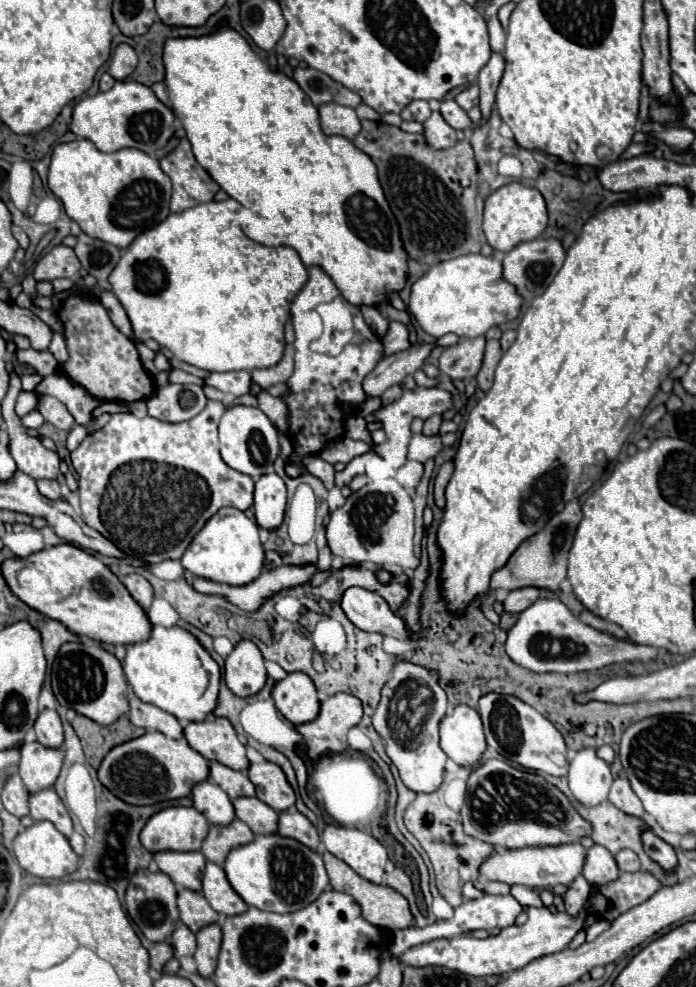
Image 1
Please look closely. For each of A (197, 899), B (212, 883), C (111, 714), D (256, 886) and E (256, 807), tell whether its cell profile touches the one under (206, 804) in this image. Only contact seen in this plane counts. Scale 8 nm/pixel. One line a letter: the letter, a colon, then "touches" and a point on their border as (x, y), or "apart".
A: apart
B: apart
C: apart
D: apart
E: touches (234, 809)

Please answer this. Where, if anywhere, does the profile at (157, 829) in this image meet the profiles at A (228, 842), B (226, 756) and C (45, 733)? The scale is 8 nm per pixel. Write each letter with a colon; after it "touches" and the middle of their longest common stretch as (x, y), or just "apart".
A: touches (205, 837)
B: apart
C: apart

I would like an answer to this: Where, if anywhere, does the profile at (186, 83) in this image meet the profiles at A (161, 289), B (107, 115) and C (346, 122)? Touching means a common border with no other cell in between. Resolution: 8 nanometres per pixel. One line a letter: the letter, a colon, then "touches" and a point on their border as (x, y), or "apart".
A: touches (275, 246)
B: touches (172, 110)
C: touches (325, 132)

